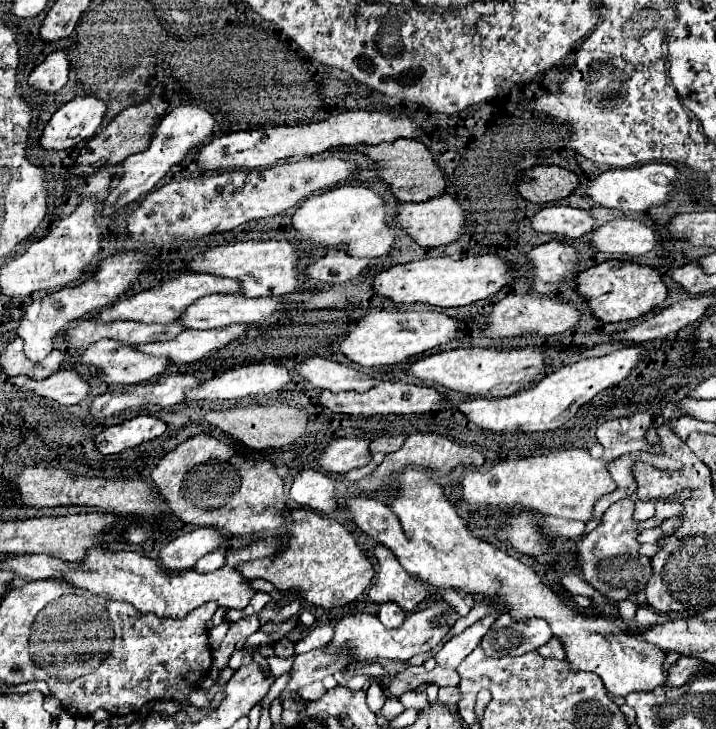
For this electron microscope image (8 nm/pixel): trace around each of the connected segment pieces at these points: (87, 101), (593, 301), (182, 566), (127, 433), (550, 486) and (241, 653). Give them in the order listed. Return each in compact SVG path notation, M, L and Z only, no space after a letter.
M95 94L73 96L61 106L43 130L39 144L49 150L65 150L91 138L101 126L109 102Z
M607 260L599 266L581 272L577 278L577 290L589 300L593 314L603 322L621 322L639 318L651 312L655 306L659 306L669 294L669 288L663 282L659 270L651 266L641 266L637 262L621 262L621 260Z
M197 528L165 544L159 552L159 560L167 572L183 572L193 568L201 556L217 550L221 544L225 544L225 538L217 530Z
M141 414L131 420L125 420L121 424L105 428L97 438L97 450L101 454L117 454L125 448L139 446L141 442L147 442L151 438L157 438L165 432L167 424L155 416Z
M569 448L555 450L531 458L497 460L489 470L463 468L463 500L477 508L517 508L531 510L541 516L559 516L589 522L593 504L599 496L615 490L615 482L605 470L603 460L595 460L587 450Z
M237 650L237 652L231 656L231 660L229 660L229 668L237 670L237 668L247 666L247 664L251 664L251 662L253 662L253 656L251 656L247 650Z

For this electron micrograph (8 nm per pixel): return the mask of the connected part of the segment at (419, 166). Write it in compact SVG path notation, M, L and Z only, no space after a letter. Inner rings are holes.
M399 138L395 142L383 142L377 146L357 146L359 152L371 156L379 168L379 176L391 184L393 194L403 202L427 202L431 198L443 196L447 190L447 178L443 168L437 166L433 152L419 140ZM411 188L417 188L411 192Z

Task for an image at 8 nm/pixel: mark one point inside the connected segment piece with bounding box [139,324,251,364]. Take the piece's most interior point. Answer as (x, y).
(190, 346)

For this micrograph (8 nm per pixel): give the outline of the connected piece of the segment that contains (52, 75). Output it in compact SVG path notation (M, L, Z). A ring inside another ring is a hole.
M59 48L51 52L39 66L33 68L29 76L29 84L41 92L57 92L67 84L67 76L71 70L67 48Z

